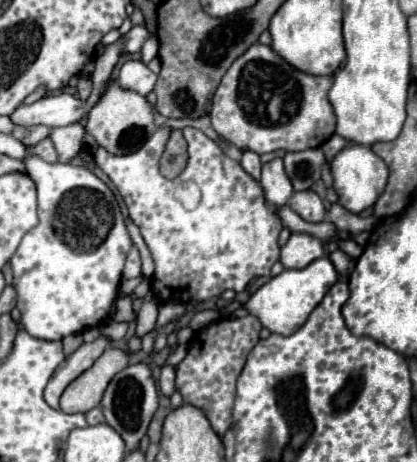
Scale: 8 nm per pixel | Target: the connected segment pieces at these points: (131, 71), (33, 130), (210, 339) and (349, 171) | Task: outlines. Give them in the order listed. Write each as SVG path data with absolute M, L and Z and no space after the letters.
M128 60L120 68L118 84L126 90L134 90L134 92L146 96L148 92L152 92L154 84L156 84L156 74L152 70L148 70L148 66L144 62Z
M16 126L12 132L12 136L22 140L26 146L32 146L32 144L44 140L48 134L50 134L50 128L46 128L46 126L30 126L30 128Z
M252 314L244 318L222 318L218 322L212 322L190 340L188 354L176 370L176 388L180 390L184 402L200 408L220 436L232 424L236 380L244 368L250 350L258 342L260 330L262 324Z
M352 144L336 154L336 158L330 164L332 178L334 178L334 190L338 194L338 202L352 214L360 214L368 206L374 206L378 196L382 196L386 182L388 182L388 168L382 158L378 158L368 146Z

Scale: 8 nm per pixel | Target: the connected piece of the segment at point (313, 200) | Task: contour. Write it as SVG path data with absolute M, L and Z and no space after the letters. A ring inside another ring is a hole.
M314 190L294 192L288 200L288 206L308 222L322 222L324 214L326 214L324 204L322 204L320 196Z

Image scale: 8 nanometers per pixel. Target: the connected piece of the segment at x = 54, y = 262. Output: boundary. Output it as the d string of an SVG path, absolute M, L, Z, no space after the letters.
M38 156L26 160L28 176L38 190L38 226L34 226L20 242L12 256L14 288L18 292L18 310L26 332L42 340L62 340L68 334L98 326L108 318L108 308L118 294L126 252L132 246L122 212L112 190L92 174L92 170L74 164L48 164Z

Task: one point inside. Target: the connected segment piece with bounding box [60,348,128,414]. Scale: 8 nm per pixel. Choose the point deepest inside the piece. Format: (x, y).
(85, 393)

